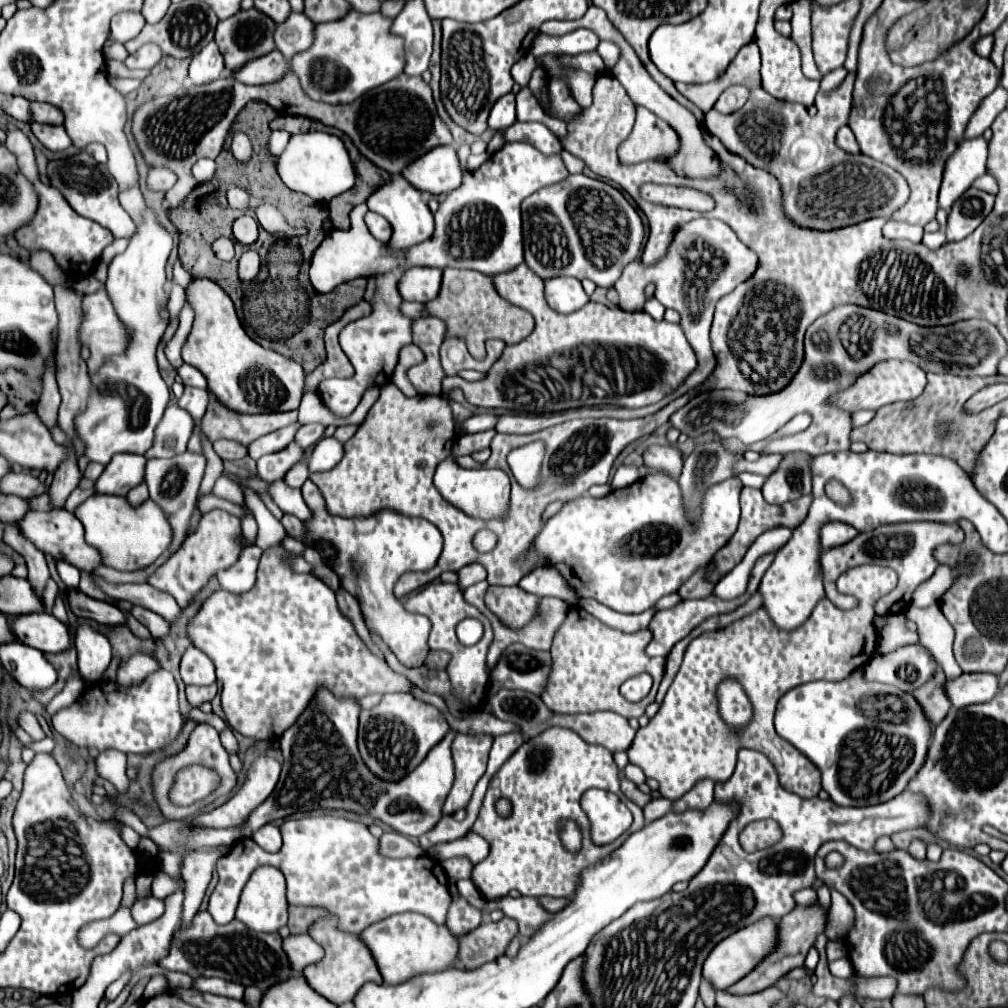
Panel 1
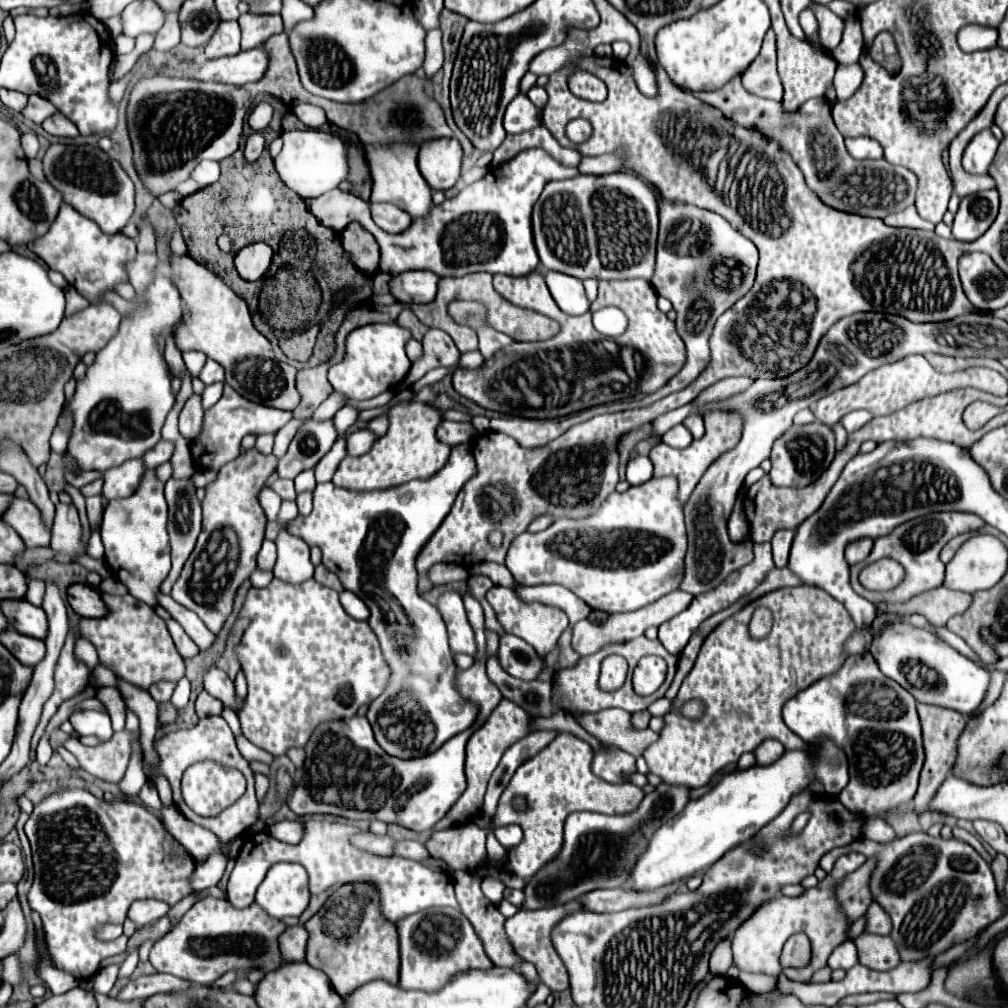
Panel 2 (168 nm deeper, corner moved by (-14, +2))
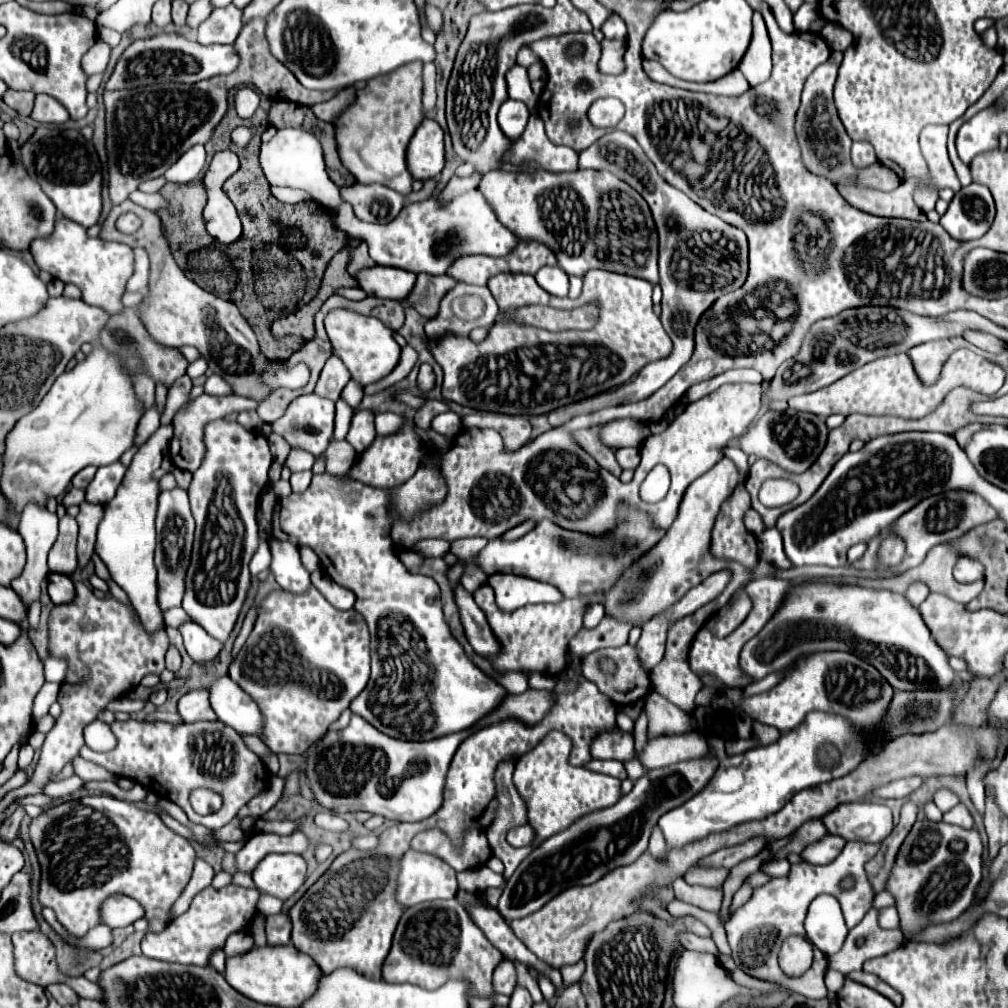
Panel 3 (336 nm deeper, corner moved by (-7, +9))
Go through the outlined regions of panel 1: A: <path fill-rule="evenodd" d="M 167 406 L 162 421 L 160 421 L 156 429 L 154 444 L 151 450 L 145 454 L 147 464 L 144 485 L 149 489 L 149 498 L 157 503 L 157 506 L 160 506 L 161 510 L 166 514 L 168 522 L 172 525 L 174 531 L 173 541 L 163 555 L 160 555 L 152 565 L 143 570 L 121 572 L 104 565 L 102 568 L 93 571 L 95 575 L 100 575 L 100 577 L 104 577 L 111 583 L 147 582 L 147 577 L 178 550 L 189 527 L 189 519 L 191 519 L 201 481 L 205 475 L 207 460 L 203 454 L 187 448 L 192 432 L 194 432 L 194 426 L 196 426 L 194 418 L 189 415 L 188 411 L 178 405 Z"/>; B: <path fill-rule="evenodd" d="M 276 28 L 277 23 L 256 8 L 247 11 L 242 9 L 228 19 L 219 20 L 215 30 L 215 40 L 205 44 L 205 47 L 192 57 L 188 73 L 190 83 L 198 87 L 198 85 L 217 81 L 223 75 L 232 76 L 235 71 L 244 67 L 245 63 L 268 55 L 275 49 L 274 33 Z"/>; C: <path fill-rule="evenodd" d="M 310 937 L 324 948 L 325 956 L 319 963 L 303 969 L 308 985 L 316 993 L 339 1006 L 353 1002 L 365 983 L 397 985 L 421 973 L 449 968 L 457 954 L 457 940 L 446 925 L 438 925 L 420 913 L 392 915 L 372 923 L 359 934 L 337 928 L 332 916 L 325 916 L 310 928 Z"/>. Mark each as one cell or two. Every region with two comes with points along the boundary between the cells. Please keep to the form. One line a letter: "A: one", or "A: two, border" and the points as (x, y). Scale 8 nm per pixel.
A: two, border (187, 449), (170, 457), (147, 459)
B: two, border (215, 40), (214, 42), (223, 58), (226, 74)
C: two, border (359, 934), (358, 937), (367, 948), (382, 977), (383, 983)

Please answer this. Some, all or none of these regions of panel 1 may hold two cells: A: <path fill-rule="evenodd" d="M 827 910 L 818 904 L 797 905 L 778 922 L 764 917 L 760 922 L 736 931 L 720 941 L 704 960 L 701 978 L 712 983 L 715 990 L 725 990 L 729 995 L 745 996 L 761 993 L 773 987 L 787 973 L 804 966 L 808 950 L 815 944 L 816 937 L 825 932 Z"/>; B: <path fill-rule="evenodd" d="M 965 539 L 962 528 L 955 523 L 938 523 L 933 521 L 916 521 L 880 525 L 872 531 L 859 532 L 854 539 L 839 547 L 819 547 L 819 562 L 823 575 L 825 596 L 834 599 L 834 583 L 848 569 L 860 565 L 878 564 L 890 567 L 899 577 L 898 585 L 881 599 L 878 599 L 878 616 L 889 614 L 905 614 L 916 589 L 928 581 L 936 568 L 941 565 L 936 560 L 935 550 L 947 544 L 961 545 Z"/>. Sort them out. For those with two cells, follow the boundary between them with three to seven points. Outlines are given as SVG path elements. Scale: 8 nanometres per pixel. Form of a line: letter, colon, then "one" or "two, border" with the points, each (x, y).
A: two, border (777, 922), (776, 941), (763, 959), (725, 990)
B: one

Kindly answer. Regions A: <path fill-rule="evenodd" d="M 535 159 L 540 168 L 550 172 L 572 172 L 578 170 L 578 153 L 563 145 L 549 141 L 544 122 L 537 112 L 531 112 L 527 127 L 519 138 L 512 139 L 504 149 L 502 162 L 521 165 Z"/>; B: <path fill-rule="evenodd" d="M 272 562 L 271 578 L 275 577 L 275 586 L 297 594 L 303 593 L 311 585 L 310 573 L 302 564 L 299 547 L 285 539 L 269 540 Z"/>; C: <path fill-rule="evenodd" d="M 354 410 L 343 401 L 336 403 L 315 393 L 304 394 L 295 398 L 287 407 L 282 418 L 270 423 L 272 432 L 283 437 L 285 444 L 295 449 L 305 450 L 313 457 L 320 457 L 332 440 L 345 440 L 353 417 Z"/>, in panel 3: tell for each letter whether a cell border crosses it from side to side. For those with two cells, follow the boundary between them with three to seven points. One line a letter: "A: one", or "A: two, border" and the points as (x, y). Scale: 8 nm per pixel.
A: one
B: one
C: two, border (336, 403), (333, 421), (332, 439)

